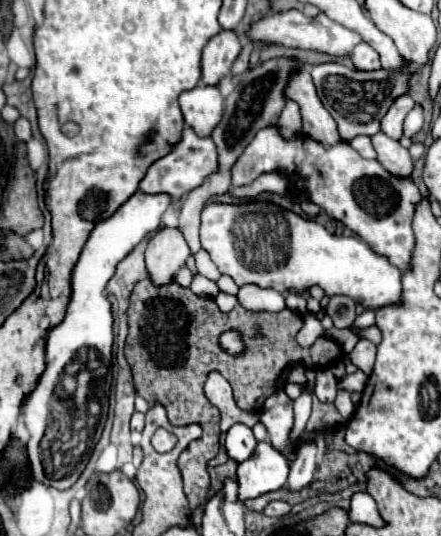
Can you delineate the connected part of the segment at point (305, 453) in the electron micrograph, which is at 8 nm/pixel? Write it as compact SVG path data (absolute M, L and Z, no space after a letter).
M304 443L298 449L296 461L290 465L290 477L286 483L290 491L302 491L310 485L314 469L316 469L316 453L318 453L316 443Z

